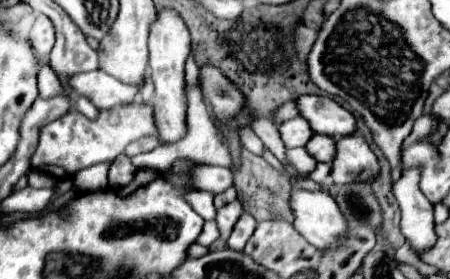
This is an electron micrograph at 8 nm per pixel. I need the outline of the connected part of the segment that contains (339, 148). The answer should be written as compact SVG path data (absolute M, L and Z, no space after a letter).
M350 134L348 138L338 138L338 142L336 142L336 158L332 160L332 170L330 170L330 178L332 178L334 184L368 180L376 172L378 172L378 160L376 160L374 152L370 150L370 146L364 142L362 136Z

